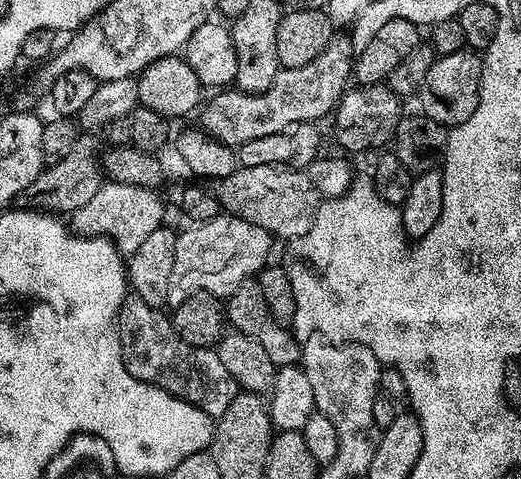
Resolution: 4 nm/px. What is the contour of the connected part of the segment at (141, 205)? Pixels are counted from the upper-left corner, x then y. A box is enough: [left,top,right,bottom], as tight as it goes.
[69,180,164,256]

